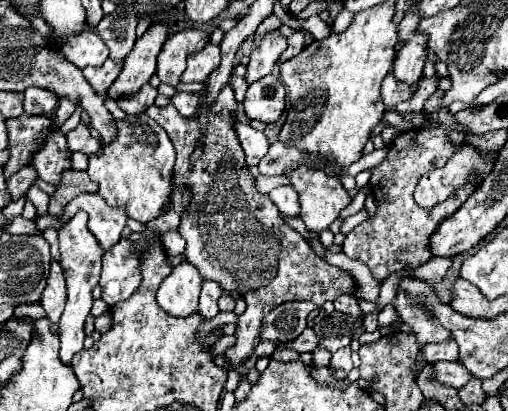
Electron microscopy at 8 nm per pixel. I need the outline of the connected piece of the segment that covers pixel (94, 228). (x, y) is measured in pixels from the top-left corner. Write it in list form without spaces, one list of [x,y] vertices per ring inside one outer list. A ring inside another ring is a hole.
[[[84,193],[82,197],[76,197],[76,201],[66,205],[64,213],[57,219],[67,221],[79,210],[88,213],[90,231],[104,249],[110,249],[120,241],[120,233],[128,221],[128,213],[124,207],[110,207],[96,193],[94,195]]]

